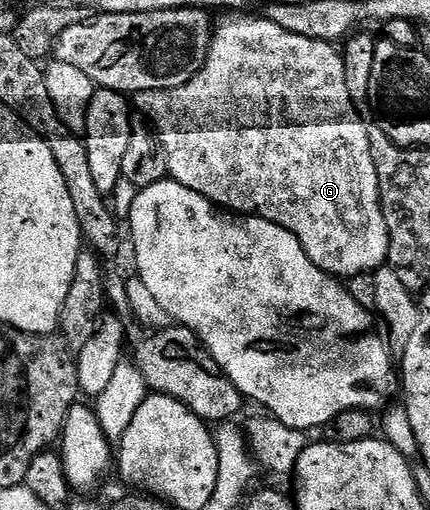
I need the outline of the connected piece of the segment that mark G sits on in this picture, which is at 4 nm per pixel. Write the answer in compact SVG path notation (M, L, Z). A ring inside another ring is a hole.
M266 18L259 20L227 20L214 29L211 37L211 52L207 55L205 66L185 86L173 90L153 90L137 92L133 96L133 104L139 108L144 117L153 125L159 143L162 144L168 160L170 179L181 186L189 186L206 200L231 214L241 216L260 216L285 230L289 230L301 242L305 254L313 258L313 262L321 270L336 278L360 276L363 272L374 273L387 264L391 238L385 214L383 199L379 197L379 179L377 166L373 166L371 153L372 133L367 132L364 117L355 109L349 98L349 86L345 86L345 66L340 49L333 44L326 44L313 38L305 38L301 34L289 34L289 30L281 30Z

